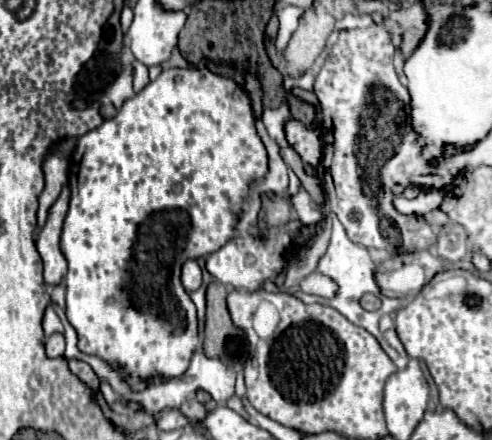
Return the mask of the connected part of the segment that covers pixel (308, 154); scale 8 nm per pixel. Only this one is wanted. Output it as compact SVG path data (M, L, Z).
M296 120L286 124L286 138L290 146L300 154L300 158L314 168L320 164L322 158L322 134L320 130L310 130Z

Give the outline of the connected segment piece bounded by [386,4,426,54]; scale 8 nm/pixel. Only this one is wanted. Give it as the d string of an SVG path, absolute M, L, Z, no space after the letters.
M412 4L410 8L400 8L400 10L394 10L394 12L386 10L386 16L394 18L404 28L400 52L410 54L426 34L426 10L424 10L424 4Z

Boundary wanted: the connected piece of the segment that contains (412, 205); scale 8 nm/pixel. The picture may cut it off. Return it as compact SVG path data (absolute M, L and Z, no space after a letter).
M426 190L414 200L408 200L404 196L396 196L394 198L394 208L398 208L398 212L402 212L402 214L420 214L420 216L424 216L426 212L436 210L440 206L438 198L440 198L440 202L444 198L440 190L438 192L436 190Z

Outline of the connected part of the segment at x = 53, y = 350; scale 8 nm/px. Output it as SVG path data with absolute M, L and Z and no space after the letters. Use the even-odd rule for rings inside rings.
M56 332L56 334L52 334L48 338L48 342L46 342L46 354L50 358L56 358L56 356L62 356L64 354L64 334Z

